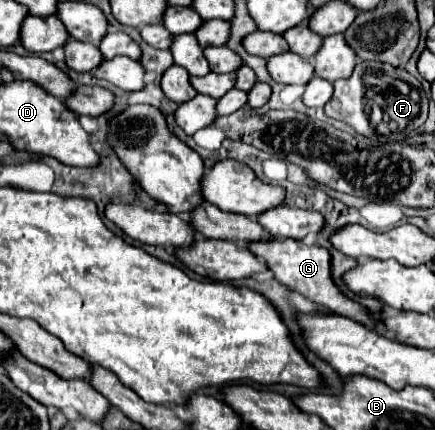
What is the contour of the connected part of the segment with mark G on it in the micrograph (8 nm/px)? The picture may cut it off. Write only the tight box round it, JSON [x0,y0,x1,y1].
[249,239,371,325]

